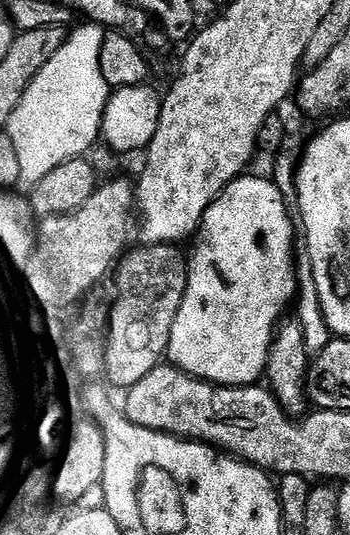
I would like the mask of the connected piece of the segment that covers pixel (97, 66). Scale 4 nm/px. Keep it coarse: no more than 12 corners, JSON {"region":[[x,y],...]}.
{"region":[[83,23],[20,104],[21,182],[102,137],[105,26]]}

